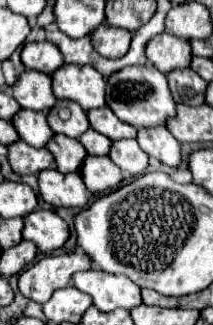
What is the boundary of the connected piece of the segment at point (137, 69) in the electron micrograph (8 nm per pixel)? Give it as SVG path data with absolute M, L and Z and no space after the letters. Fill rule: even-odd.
M127 66L115 72L107 80L107 106L119 120L135 128L165 126L169 118L175 118L175 100L167 86L167 78L153 66Z

